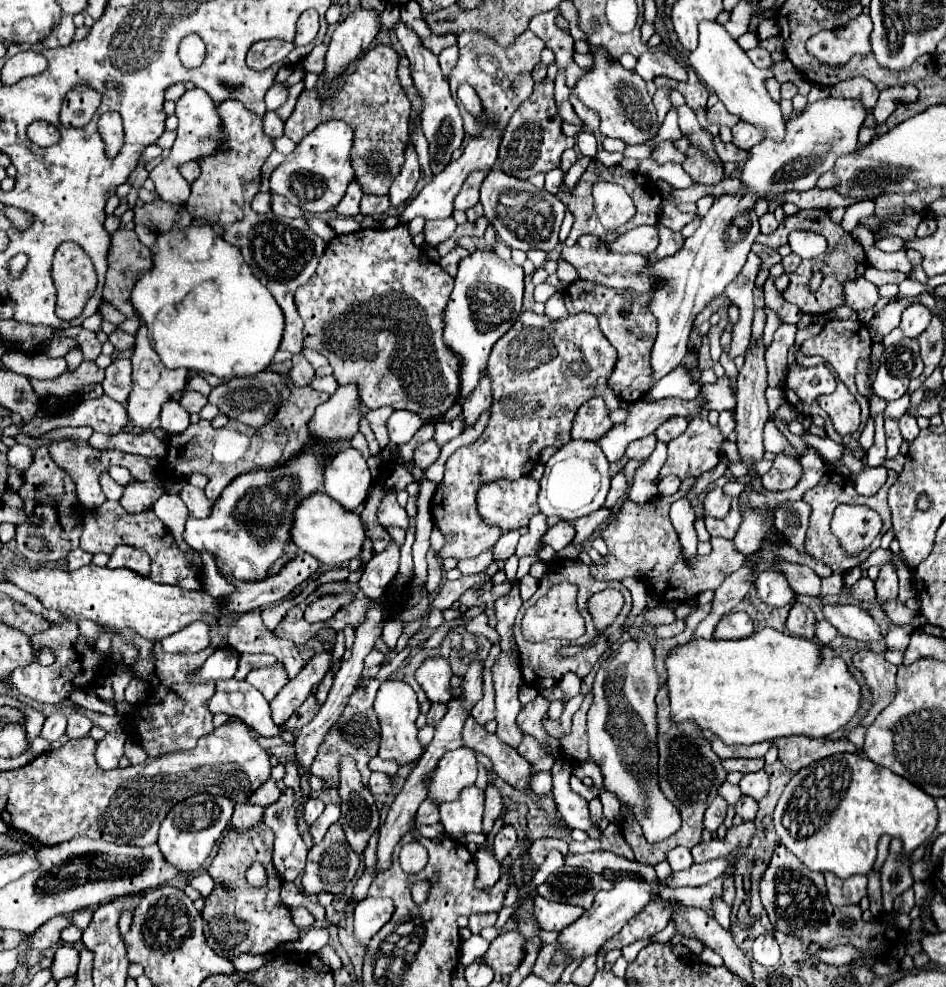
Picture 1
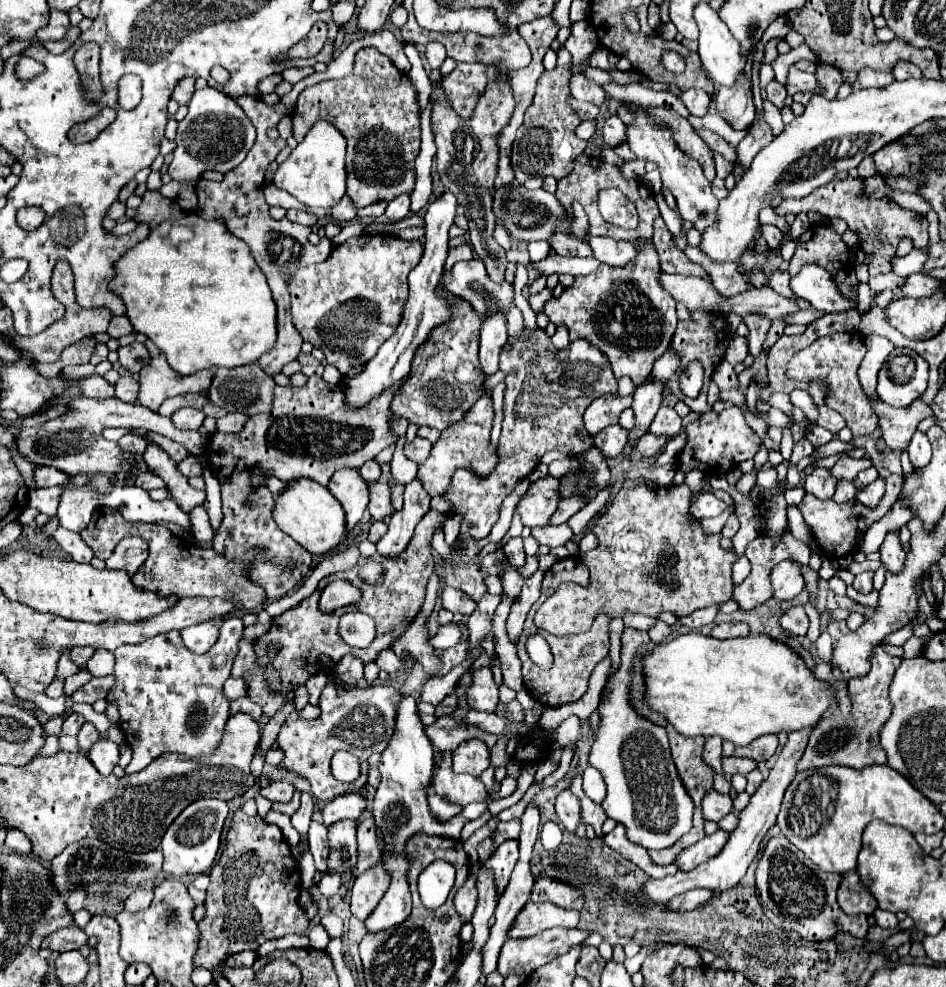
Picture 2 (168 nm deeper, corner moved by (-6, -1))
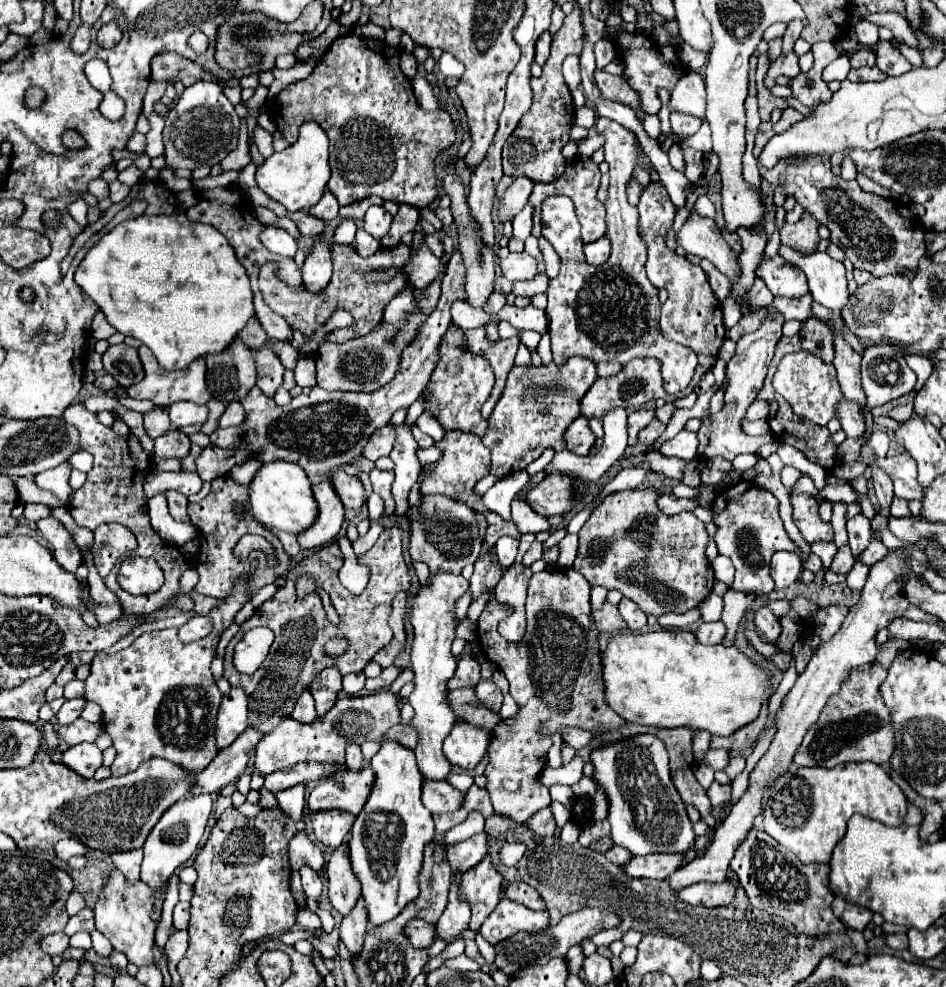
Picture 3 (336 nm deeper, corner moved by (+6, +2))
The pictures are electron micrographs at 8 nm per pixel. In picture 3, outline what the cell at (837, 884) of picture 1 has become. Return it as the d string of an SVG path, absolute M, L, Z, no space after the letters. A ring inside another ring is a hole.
M837 896L833 900L831 908L833 908L835 916L841 918L851 930L861 930L863 932L865 926L869 924L869 920L873 918L873 912L869 908L861 908L857 904L851 904L851 902L847 902L843 898L837 898Z

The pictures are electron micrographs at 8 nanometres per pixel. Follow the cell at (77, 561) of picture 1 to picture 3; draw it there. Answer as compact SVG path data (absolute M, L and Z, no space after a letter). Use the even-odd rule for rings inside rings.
M43 518L43 520L37 520L37 530L53 546L55 560L67 572L75 572L79 568L79 564L83 562L83 558L81 558L79 548L75 546L71 534L63 528L63 524L55 518Z

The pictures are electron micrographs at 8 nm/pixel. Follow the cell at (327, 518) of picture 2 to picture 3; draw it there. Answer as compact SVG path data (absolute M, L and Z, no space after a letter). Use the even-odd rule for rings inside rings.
M293 462L263 464L249 486L249 494L251 494L253 516L269 528L285 530L297 536L299 532L305 532L307 528L311 528L319 516L319 508L317 508L317 500L311 490L311 482L307 480L299 464L293 464Z

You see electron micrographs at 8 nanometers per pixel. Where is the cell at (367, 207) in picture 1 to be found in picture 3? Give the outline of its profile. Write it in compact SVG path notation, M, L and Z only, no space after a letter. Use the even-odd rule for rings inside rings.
M371 196L371 198L365 198L363 202L355 202L355 206L341 208L341 210L339 210L339 216L341 216L341 218L353 218L353 220L357 220L357 218L363 218L363 216L365 216L365 212L367 212L369 206L381 204L381 202L383 202L383 200Z

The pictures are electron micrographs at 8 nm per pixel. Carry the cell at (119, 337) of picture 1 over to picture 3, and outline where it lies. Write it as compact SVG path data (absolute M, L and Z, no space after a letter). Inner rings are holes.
M127 344L109 346L109 350L103 354L103 366L125 388L133 386L143 378L143 368L137 350Z

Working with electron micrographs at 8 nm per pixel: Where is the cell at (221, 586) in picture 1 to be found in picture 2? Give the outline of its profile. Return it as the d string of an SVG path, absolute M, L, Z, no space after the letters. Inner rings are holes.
M203 505L195 507L190 513L192 521L192 532L195 533L197 539L203 539L203 541L211 541L213 539L213 527L209 523L209 517L207 517L207 511Z

